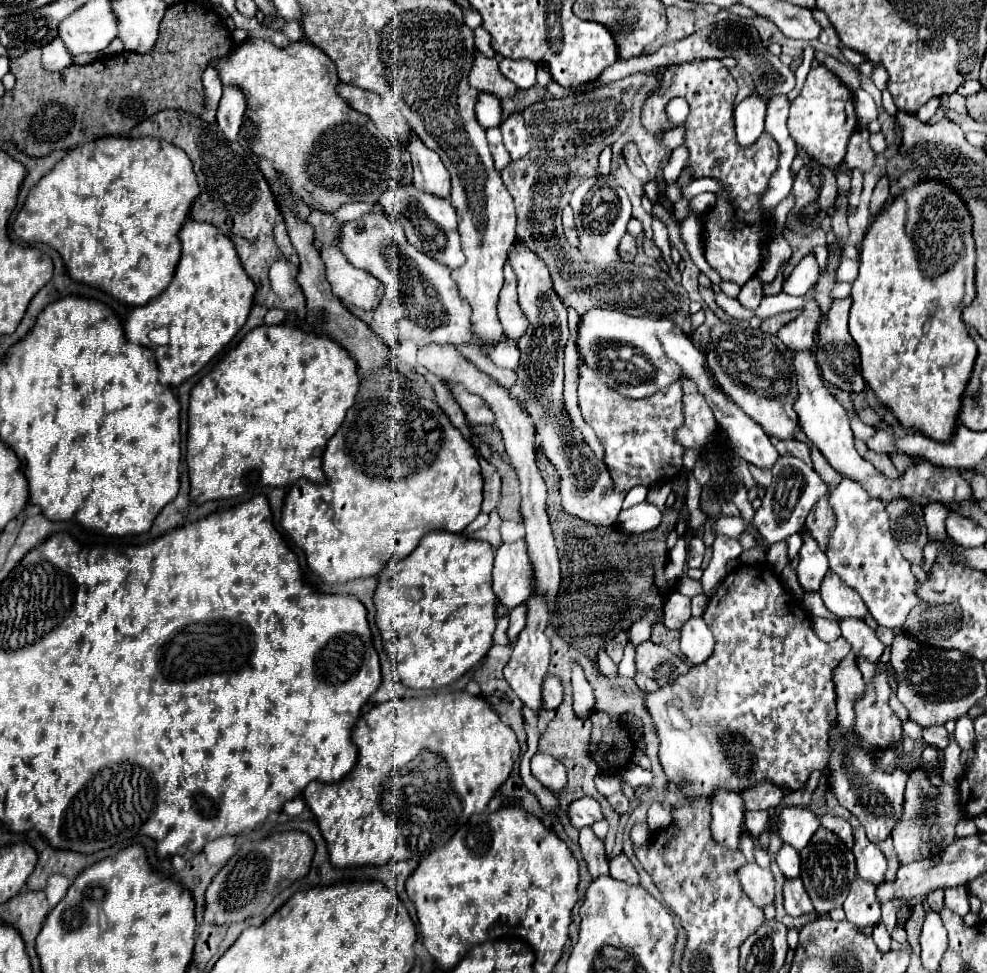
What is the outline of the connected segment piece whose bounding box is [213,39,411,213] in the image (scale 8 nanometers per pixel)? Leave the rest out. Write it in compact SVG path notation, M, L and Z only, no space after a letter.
M247 39L245 43L237 45L227 57L223 59L215 59L213 63L217 63L219 71L221 71L221 81L223 85L237 85L241 87L241 91L245 93L247 97L247 111L245 111L245 117L249 117L257 127L259 127L259 133L257 133L257 139L251 141L251 151L259 157L265 157L273 163L273 167L287 179L287 187L291 189L293 195L299 195L301 201L305 201L309 207L317 209L317 211L323 211L323 213L335 213L341 205L345 203L355 203L355 201L365 201L365 203L379 203L379 197L393 185L411 185L411 157L407 151L399 151L399 149L393 149L389 145L389 141L385 141L377 131L375 131L375 125L371 123L371 119L363 113L357 113L355 109L351 109L347 105L347 101L337 93L337 85L339 85L339 77L337 77L337 69L335 69L335 61L331 61L331 57L327 57L321 49L317 49L315 45L311 45L307 39L299 41L299 43L293 43L285 49L277 49L273 43L269 41L261 41L261 39Z

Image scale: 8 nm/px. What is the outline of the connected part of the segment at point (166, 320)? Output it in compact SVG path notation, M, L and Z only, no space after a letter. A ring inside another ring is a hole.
M187 219L179 237L183 245L181 261L167 291L147 305L135 307L123 323L125 337L131 343L155 351L159 377L173 387L199 373L201 367L219 355L219 351L239 333L249 317L255 295L255 283L247 277L247 271L235 253L235 245L231 245L231 239L219 233L215 225ZM157 327L169 329L169 343L163 347L153 345L147 337L149 331Z

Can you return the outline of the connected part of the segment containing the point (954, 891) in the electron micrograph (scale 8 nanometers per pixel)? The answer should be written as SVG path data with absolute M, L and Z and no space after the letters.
M957 885L951 889L945 889L945 907L951 909L953 913L965 917L969 913L969 897L967 897L967 887Z

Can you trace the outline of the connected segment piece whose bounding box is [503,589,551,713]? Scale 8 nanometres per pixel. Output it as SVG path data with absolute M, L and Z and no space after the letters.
M537 589L527 599L527 605L529 605L527 625L519 633L519 639L513 643L513 657L505 665L503 677L511 685L511 689L515 691L515 695L521 699L521 703L527 709L531 709L533 713L539 713L539 711L543 711L543 679L547 677L547 669L549 669L549 661L551 661L549 659L549 639L545 635L547 607L543 605L543 599L541 599L541 595L539 595Z

